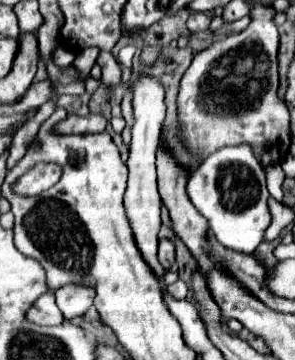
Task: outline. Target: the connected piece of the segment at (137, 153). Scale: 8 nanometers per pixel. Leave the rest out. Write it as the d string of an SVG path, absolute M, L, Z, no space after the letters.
M142 77L134 87L132 105L134 105L136 121L132 127L132 147L130 147L130 157L128 157L130 175L128 175L126 195L124 195L124 207L126 207L126 215L134 231L136 245L142 251L144 261L160 275L160 281L162 281L164 269L156 259L158 229L160 229L160 195L156 189L156 149L158 149L158 139L160 139L160 125L166 115L162 85L152 77Z

